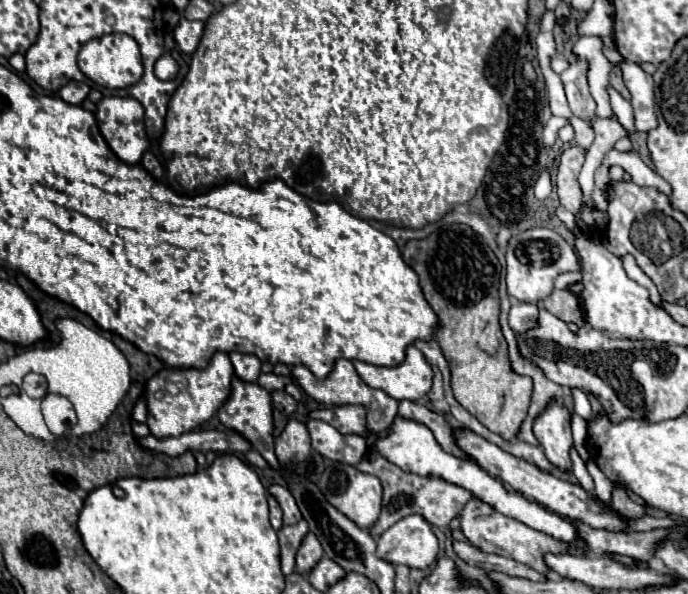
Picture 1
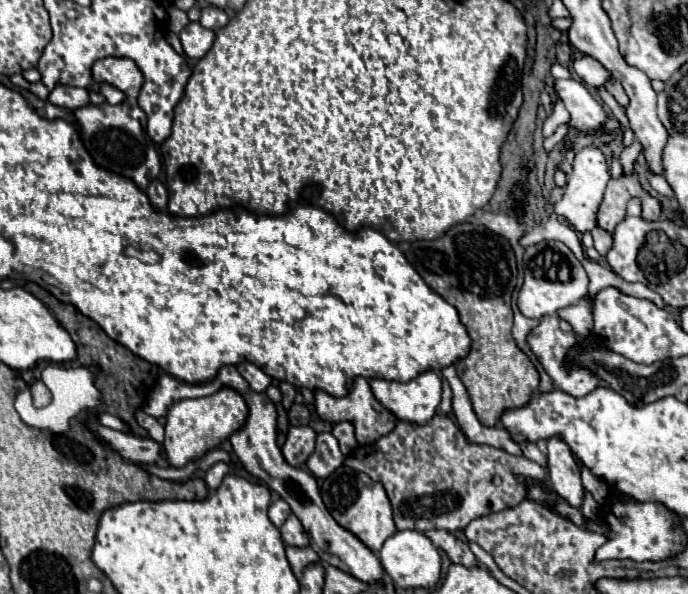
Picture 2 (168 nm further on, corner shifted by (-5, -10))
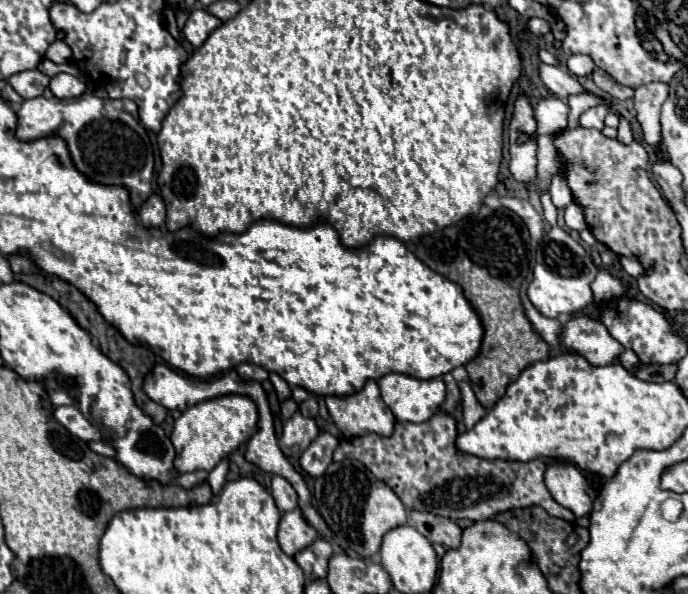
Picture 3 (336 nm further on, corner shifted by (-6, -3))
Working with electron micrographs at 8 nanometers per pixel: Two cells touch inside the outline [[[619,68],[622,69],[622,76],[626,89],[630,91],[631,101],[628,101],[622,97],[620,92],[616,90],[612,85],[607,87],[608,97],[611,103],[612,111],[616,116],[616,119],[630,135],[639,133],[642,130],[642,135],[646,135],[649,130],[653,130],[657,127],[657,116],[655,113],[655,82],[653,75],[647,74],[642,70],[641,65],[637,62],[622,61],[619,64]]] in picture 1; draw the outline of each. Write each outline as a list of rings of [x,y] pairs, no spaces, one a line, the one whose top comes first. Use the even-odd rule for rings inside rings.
[[[622,61],[619,64],[626,89],[631,94],[631,106],[634,113],[635,131],[646,135],[657,127],[655,113],[655,82],[653,75],[642,70],[637,62]]]
[[[612,85],[607,87],[608,97],[611,103],[612,111],[616,116],[616,119],[630,135],[636,134],[634,113],[631,106],[631,101],[628,101],[622,97],[620,92],[616,90]]]

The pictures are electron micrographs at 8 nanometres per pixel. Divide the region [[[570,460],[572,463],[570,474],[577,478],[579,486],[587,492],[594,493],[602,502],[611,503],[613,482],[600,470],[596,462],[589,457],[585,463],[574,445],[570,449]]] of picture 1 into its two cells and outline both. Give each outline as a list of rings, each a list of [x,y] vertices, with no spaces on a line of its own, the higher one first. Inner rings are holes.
[[[574,445],[571,446],[570,449],[570,460],[572,463],[570,474],[577,478],[579,486],[582,486],[584,490],[594,493],[595,485],[593,478],[590,477],[588,469],[586,469],[585,462],[582,460],[582,457],[580,457],[580,454],[578,454]]]
[[[591,457],[586,461],[585,465],[590,477],[593,478],[595,485],[594,494],[596,498],[599,498],[602,502],[606,502],[606,504],[611,503],[613,482],[606,477],[604,472],[600,470],[599,466],[596,465],[596,462],[593,462]]]

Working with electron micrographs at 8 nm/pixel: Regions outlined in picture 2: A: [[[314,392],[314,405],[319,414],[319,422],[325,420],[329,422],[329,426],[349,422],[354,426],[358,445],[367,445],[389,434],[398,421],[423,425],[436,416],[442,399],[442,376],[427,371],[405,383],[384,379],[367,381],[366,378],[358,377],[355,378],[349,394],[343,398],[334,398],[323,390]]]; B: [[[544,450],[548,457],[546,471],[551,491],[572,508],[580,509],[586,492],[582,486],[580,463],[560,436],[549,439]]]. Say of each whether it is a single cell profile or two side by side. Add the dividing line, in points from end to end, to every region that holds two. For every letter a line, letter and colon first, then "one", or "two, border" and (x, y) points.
A: two, border (368, 380), (374, 397), (398, 420)
B: one

